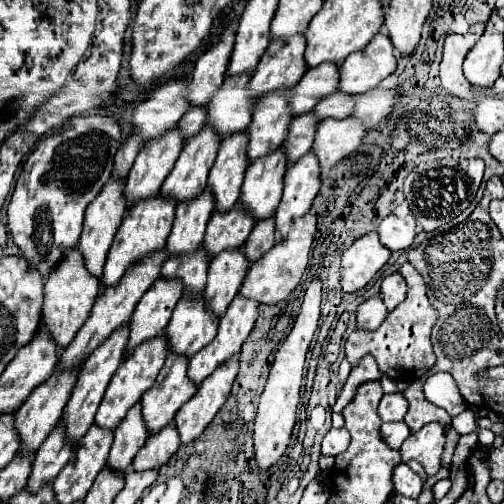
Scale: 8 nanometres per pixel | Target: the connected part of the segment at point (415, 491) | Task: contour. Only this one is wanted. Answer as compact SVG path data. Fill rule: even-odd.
M398 464L392 472L392 482L394 482L394 490L402 496L408 498L418 498L418 494L422 492L422 478L412 472L406 464Z

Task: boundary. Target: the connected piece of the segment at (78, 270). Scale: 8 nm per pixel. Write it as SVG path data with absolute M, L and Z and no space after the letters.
M74 248L66 252L66 256L60 260L58 268L50 274L44 286L44 304L42 304L42 322L44 328L50 332L52 340L58 348L64 348L72 342L76 332L82 328L86 318L90 316L90 310L94 306L94 300L100 294L98 278L86 272L80 252Z

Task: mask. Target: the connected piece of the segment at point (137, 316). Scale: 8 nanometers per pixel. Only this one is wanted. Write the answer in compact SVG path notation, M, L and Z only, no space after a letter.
M158 278L146 290L146 294L136 304L136 310L128 324L130 338L126 344L124 358L128 358L138 344L148 342L150 338L162 334L162 328L166 328L170 314L180 298L182 298L182 284L178 284L176 280Z

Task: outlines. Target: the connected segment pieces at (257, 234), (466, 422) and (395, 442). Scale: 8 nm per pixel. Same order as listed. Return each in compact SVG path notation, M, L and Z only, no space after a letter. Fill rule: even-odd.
M274 218L272 220L262 220L258 222L246 244L244 244L244 256L248 260L248 264L254 264L256 260L260 260L260 256L264 256L264 252L268 252L272 246L276 244L276 232L274 232Z
M466 408L464 412L460 412L458 416L452 418L452 428L458 432L458 434L470 434L474 432L478 426L476 426L476 420L474 420L474 412L470 408Z
M384 422L382 424L382 436L386 440L386 444L390 444L394 450L398 450L402 446L402 442L410 436L410 428L406 422Z

